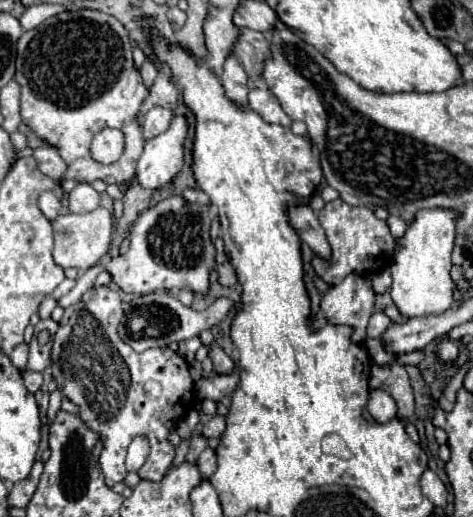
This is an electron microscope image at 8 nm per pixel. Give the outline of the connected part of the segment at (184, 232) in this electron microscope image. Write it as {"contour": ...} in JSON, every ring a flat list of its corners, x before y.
{"contour":[[174,196,174,198,164,198,158,204,154,204,152,208,148,208,146,212,142,212,132,228,132,242,126,254,120,254,116,258,112,258,108,264,96,264,94,268,90,268,84,276,80,276,76,280,76,288,72,292,68,292,66,296,62,296,58,300,58,306,68,308,72,304,78,304,78,300,82,298,82,294,94,286,94,278,102,272,108,270,112,274,112,280,116,282,118,288,122,288,128,294,150,294,156,290,172,290,172,288,188,288,192,292,208,292,208,276,210,270,214,268,214,244,210,242,210,216,208,216,208,206,202,204,188,204,182,196]]}

